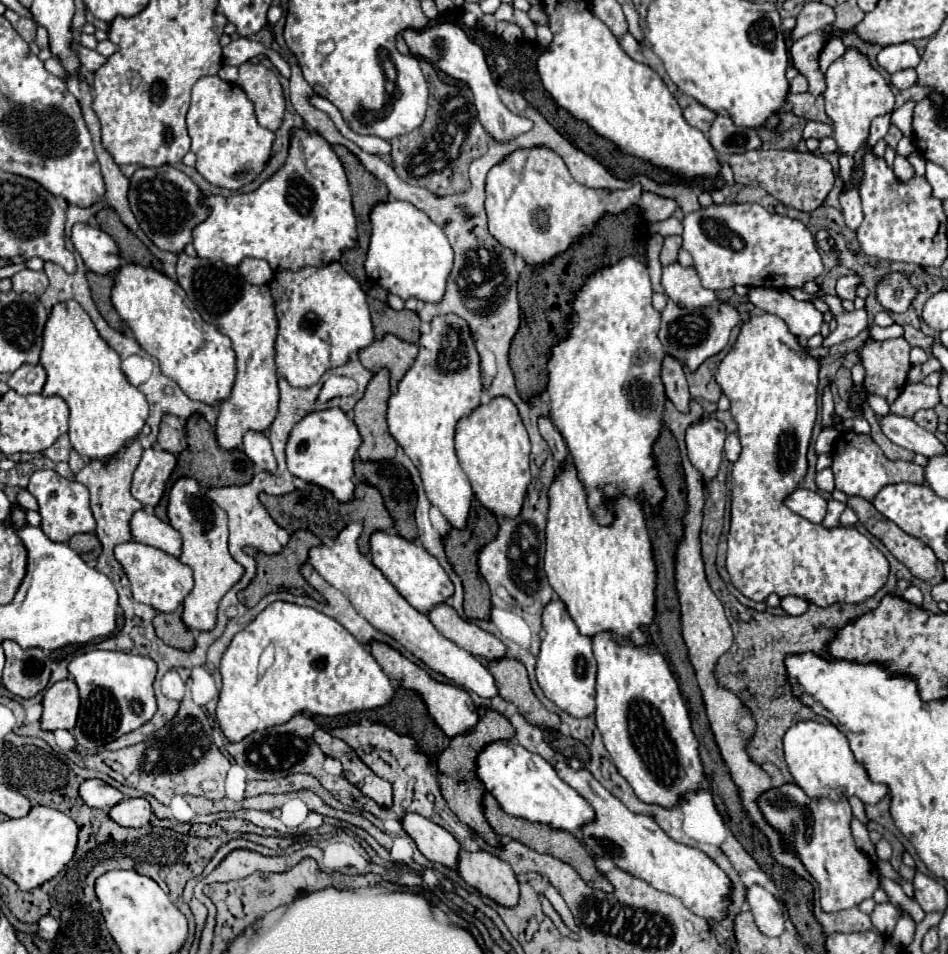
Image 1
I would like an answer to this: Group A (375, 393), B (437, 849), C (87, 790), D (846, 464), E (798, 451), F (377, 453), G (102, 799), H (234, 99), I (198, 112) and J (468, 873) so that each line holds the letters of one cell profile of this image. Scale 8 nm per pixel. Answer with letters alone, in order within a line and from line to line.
A F
B
C G
D
E
H I
J

